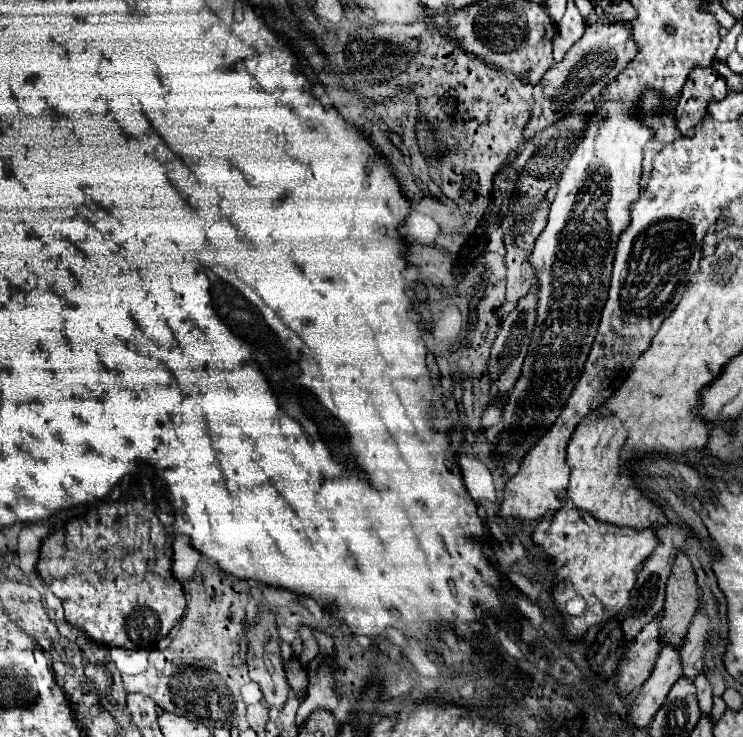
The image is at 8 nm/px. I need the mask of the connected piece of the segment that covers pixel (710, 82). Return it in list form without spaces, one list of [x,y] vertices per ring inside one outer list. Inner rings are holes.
[[[713,66],[693,68],[679,96],[677,106],[679,130],[685,134],[691,128],[695,128],[707,116],[707,106],[713,100],[723,100],[725,96],[727,96],[725,78]]]

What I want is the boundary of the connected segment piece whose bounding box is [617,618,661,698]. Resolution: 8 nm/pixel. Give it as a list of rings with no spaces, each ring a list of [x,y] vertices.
[[[659,618],[651,620],[651,624],[647,624],[639,636],[635,638],[633,646],[629,648],[629,652],[625,654],[621,666],[619,666],[619,680],[617,680],[617,688],[619,688],[619,696],[629,696],[635,688],[639,688],[649,674],[653,672],[655,660],[659,656]]]

